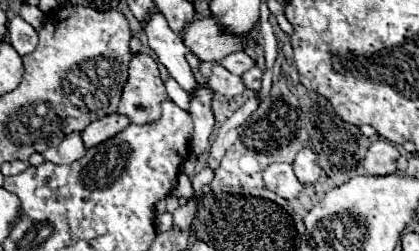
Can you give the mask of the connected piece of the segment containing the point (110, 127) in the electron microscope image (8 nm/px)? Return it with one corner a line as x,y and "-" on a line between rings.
113,113
107,115
103,119
97,119
93,123
89,123
83,131
83,143
85,147
95,147
97,143
103,143
105,139
111,139
113,135
117,135
119,131
123,131
129,125
129,119
125,115

